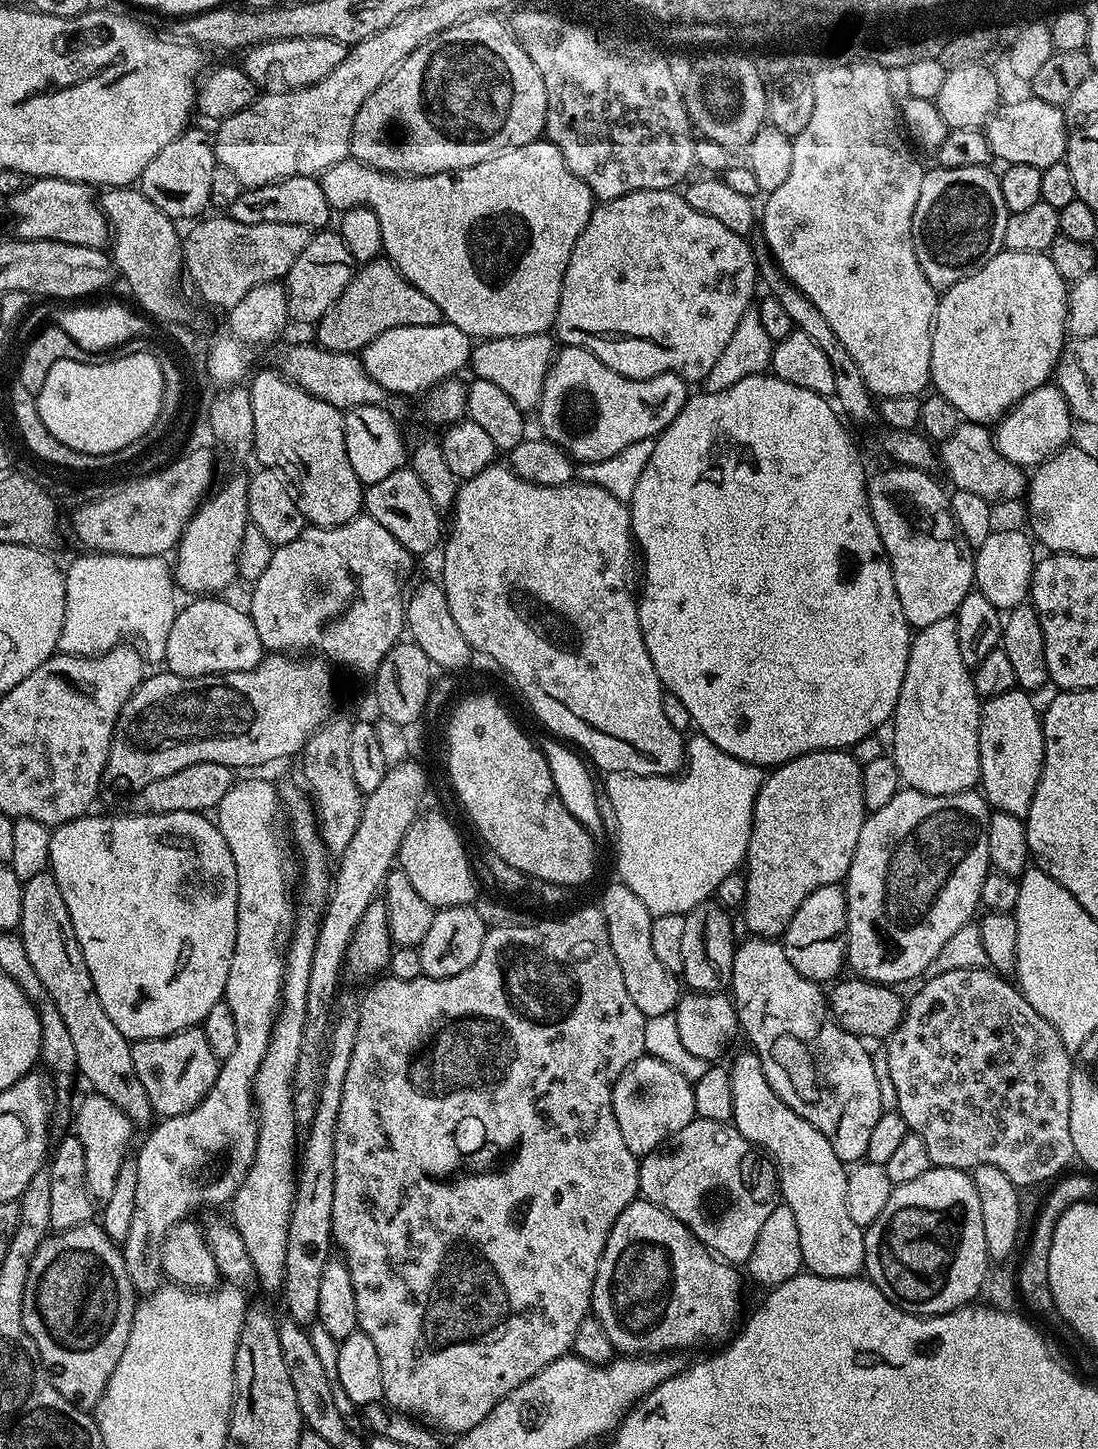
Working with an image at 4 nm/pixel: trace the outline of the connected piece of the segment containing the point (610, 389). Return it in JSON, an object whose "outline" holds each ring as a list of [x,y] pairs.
{"outline":[[[561,347],[544,376],[538,413],[543,439],[557,444],[573,461],[589,464],[606,458],[614,458],[618,450],[626,450],[633,442],[652,440],[664,431],[682,410],[690,395],[689,381],[674,372],[658,374],[649,380],[631,380],[602,363],[593,352],[584,348]]]}

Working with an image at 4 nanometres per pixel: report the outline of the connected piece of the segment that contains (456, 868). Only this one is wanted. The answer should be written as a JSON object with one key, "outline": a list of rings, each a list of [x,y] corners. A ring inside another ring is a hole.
{"outline":[[[425,811],[417,816],[416,820],[406,830],[406,838],[402,838],[400,855],[398,857],[398,868],[410,878],[414,890],[418,890],[425,902],[430,902],[430,906],[437,910],[442,908],[463,908],[471,905],[478,896],[476,891],[476,876],[472,873],[472,864],[468,861],[468,852],[464,849],[464,844],[460,841],[460,836],[456,833],[456,828],[444,816],[439,816],[436,812]]]}

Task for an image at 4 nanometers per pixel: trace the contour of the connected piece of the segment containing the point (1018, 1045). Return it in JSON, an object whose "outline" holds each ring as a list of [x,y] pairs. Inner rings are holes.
{"outline":[[[987,967],[946,970],[937,976],[929,975],[920,986],[921,988],[913,994],[912,1000],[910,996],[907,1001],[900,1025],[893,1030],[891,1036],[887,1037],[886,1055],[890,1066],[890,1079],[894,1082],[894,1091],[898,1094],[898,1106],[895,1111],[899,1112],[906,1122],[909,1132],[918,1134],[918,1138],[926,1142],[926,1151],[930,1153],[932,1165],[937,1168],[961,1170],[971,1170],[987,1164],[998,1166],[998,1170],[1002,1170],[1002,1174],[1006,1174],[1006,1178],[1010,1178],[1010,1182],[1018,1186],[1040,1184],[1043,1180],[1051,1181],[1059,1177],[1067,1169],[1064,1167],[1070,1162],[1073,1163],[1076,1151],[1074,1138],[1070,1138],[1070,1082],[1074,1060],[1066,1050],[1066,1046],[1062,1046],[1062,1038],[1058,1038],[1058,1030],[1054,1030],[1054,1026],[1050,1026],[1050,1022],[1046,1022],[1046,1018],[1042,1018],[1042,1014],[1038,1014],[1038,1010],[1034,1010],[1030,1002],[1026,1002],[1019,987],[1011,979]]]}

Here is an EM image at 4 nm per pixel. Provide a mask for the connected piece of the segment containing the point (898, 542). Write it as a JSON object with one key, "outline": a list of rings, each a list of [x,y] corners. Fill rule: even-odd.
{"outline":[[[890,467],[892,468],[884,468],[867,477],[868,505],[874,526],[878,526],[878,534],[884,543],[884,553],[892,567],[894,590],[898,594],[898,602],[902,602],[902,614],[906,614],[913,629],[919,630],[930,626],[930,622],[952,616],[959,608],[962,598],[973,591],[976,579],[974,548],[966,543],[963,534],[956,527],[956,519],[950,511],[949,493],[940,489],[935,475],[917,468]]]}

